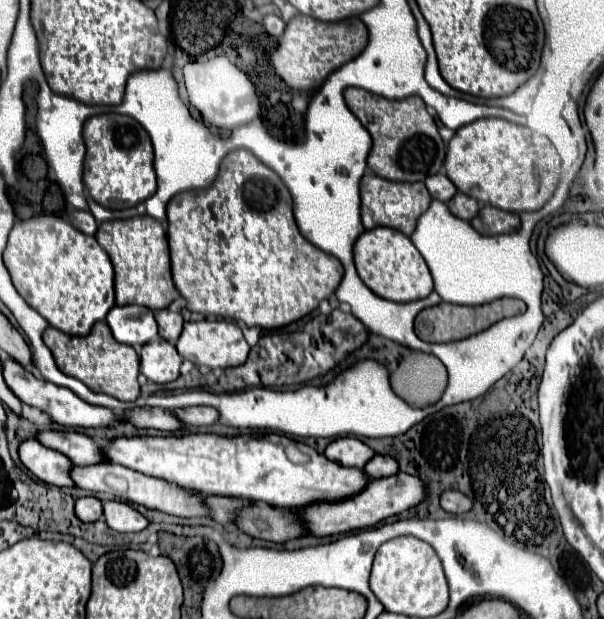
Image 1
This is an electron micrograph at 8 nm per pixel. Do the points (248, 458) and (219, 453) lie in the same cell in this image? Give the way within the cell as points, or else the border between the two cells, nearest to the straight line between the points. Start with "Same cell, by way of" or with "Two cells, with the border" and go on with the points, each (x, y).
Same cell, by way of (238, 480)

